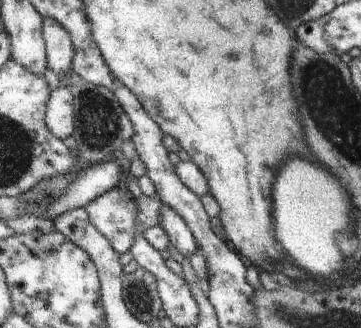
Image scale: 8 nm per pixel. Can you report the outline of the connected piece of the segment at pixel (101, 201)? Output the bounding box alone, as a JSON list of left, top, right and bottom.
[85,186,140,252]

